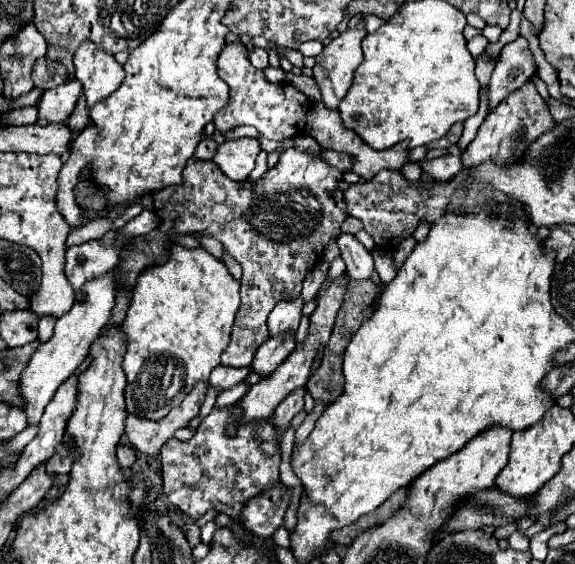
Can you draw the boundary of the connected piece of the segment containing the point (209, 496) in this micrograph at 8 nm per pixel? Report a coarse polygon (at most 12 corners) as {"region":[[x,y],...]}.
{"region":[[214,408],[160,450],[164,494],[190,518],[238,518],[278,478],[270,422]]}

